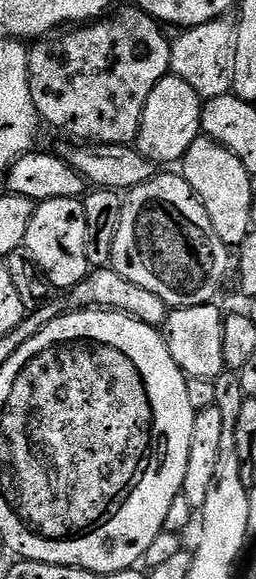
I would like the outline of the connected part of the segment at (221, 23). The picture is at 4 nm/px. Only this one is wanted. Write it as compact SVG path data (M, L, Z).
M229 18L203 22L203 26L184 29L178 36L181 37L172 41L169 63L172 75L183 78L191 90L200 94L202 101L230 95L233 91L231 77L235 75L236 23Z

